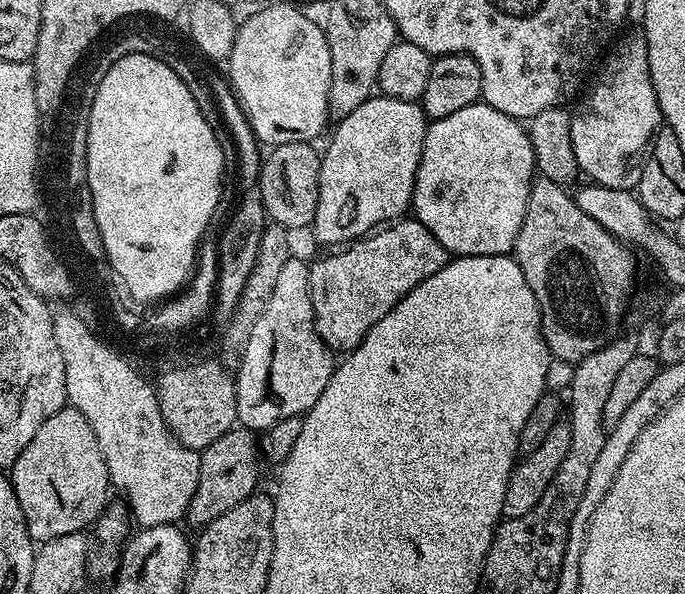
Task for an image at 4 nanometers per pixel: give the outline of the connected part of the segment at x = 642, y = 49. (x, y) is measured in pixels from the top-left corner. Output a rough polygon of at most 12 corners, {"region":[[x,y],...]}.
{"region":[[640,30],[568,126],[579,171],[635,189],[662,127]]}

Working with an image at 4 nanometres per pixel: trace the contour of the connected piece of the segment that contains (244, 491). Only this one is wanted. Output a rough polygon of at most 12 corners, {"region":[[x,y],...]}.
{"region":[[233,426],[199,453],[187,523],[203,526],[257,491],[261,453]]}

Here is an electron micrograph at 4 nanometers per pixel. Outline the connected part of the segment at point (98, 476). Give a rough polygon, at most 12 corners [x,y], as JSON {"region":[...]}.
{"region":[[50,414],[10,479],[34,542],[91,529],[110,481],[86,414]]}

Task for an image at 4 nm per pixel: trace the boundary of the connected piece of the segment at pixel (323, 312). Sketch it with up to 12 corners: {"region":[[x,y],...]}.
{"region":[[401,218],[308,273],[316,329],[357,348],[450,259]]}

